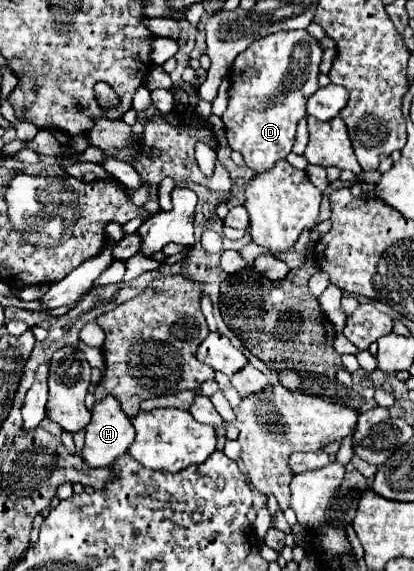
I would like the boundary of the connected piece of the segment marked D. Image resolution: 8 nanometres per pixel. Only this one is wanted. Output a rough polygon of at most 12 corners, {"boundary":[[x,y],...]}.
{"boundary":[[302,31],[254,41],[222,115],[254,173],[288,157],[322,47]]}

